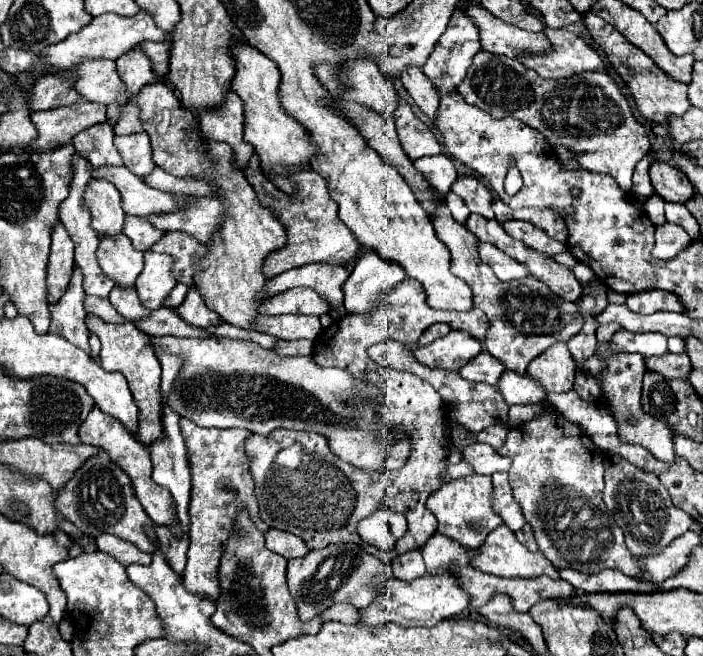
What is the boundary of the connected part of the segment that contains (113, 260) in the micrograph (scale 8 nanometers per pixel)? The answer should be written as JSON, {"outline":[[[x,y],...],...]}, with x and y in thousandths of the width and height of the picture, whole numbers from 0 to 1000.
{"outline":[[[142,360],[139,402],[145,415],[171,439],[188,439],[205,409],[202,384],[191,381],[182,360]]]}

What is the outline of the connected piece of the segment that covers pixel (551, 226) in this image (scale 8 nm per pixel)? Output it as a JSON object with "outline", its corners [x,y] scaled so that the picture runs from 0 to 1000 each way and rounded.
{"outline":[[[745,317],[745,320],[734,320],[731,323],[731,332],[734,335],[745,335],[745,338],[754,338],[760,345],[771,345],[785,363],[791,363],[794,369],[805,369],[808,361],[808,351],[805,351],[805,341],[802,341],[802,332],[785,320],[785,317]]]}

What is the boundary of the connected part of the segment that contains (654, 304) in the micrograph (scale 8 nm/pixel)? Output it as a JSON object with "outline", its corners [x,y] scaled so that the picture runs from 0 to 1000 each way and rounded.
{"outline":[[[945,442],[899,448],[899,451],[893,451],[890,466],[908,479],[927,479],[927,476],[945,476],[945,473],[947,476],[970,476],[973,473],[964,451],[945,445]]]}

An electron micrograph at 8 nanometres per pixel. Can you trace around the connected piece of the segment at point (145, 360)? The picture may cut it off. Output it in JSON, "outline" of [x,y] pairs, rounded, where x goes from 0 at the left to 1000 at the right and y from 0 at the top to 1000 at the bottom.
{"outline":[[[137,479],[122,482],[122,500],[128,509],[137,509],[142,515],[145,534],[142,534],[142,555],[148,564],[174,567],[182,579],[185,598],[196,616],[199,634],[196,634],[196,662],[193,671],[205,680],[213,680],[219,671],[230,668],[228,652],[228,552],[219,543],[219,530],[213,524],[213,512],[199,506],[191,494],[154,494]]]}

